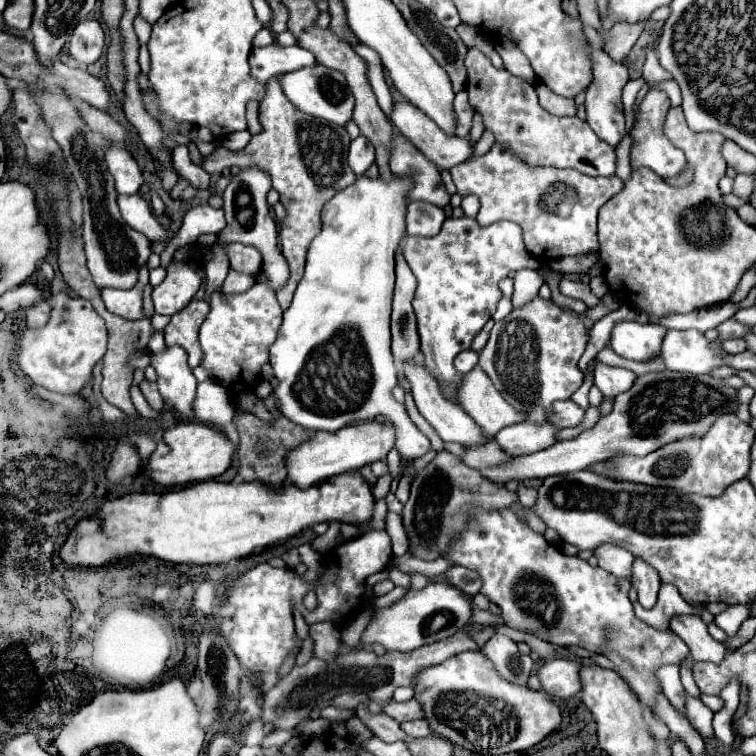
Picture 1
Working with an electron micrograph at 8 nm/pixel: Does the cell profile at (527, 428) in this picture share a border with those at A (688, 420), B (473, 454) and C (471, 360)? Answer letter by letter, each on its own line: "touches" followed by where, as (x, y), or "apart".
A: touches (537, 450)
B: touches (502, 449)
C: apart

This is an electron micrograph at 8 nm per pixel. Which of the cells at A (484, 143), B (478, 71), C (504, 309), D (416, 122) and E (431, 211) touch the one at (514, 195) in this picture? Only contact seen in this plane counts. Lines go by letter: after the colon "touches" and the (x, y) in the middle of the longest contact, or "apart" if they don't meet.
A: touches (485, 152)
B: touches (550, 166)
C: apart
D: touches (460, 163)
E: apart

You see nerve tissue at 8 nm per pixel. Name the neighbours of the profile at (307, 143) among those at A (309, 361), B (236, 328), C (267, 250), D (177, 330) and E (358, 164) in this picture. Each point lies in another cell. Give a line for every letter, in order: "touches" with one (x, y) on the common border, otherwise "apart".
A: touches (313, 238)
B: touches (278, 302)
C: touches (285, 257)
D: apart
E: touches (347, 162)

